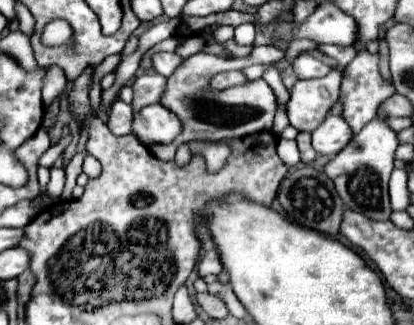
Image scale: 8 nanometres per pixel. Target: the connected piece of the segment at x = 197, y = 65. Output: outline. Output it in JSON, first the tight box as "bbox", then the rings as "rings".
{"bbox":[150,45,284,161],"rings":[[[268,45],[268,47],[254,47],[248,57],[220,57],[212,53],[196,53],[188,59],[184,59],[174,75],[170,75],[166,83],[166,93],[162,93],[160,105],[166,105],[170,111],[174,111],[184,125],[184,133],[176,137],[170,145],[154,144],[150,150],[155,157],[162,161],[172,161],[176,149],[186,143],[186,141],[222,141],[222,139],[236,139],[236,137],[246,137],[252,133],[260,131],[270,131],[272,129],[272,119],[276,113],[276,97],[274,91],[268,87],[264,79],[250,81],[240,87],[230,87],[224,91],[218,91],[210,85],[210,79],[216,73],[222,71],[234,71],[234,69],[244,69],[250,65],[260,65],[260,63],[274,63],[284,57],[284,51]]]}

